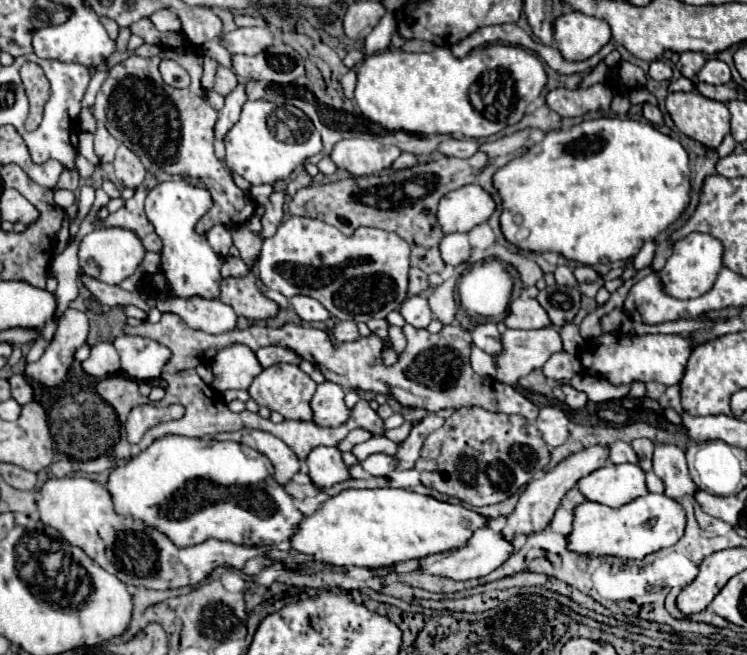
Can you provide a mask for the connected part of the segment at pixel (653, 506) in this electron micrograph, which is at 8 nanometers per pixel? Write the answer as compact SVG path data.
M646 494L620 508L608 508L604 504L586 500L574 506L572 532L568 534L568 550L590 558L618 556L622 560L642 560L646 554L674 546L684 534L684 526L686 526L686 514L682 506L676 500L666 498L664 494Z

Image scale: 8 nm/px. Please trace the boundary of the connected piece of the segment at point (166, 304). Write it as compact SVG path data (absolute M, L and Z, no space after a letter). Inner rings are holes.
M162 294L158 298L160 312L178 314L190 328L202 330L206 334L222 334L236 328L236 312L232 306L220 300L204 298L176 298L174 294Z

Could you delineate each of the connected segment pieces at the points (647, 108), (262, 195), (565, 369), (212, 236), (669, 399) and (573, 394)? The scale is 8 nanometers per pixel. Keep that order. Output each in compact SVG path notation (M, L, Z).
M644 104L644 118L650 122L650 124L662 124L664 118L662 118L662 112L658 110L658 106L652 106L652 104Z
M260 184L260 186L250 186L250 196L254 198L254 202L256 202L258 206L264 206L264 204L268 202L270 194L272 194L272 186L270 186L270 184Z
M558 352L554 356L550 356L550 360L544 364L542 368L546 378L552 380L570 380L572 376L580 374L580 360L568 352Z
M216 224L208 234L206 234L206 238L208 238L208 244L212 246L212 250L218 254L218 256L226 256L228 254L228 250L230 250L230 246L232 246L232 236L230 236L230 230L226 228L226 226L220 226L220 224Z
M668 386L658 402L660 402L662 408L674 408L676 412L682 412L682 406L680 406L680 388L678 386Z
M562 384L562 386L560 386L560 390L564 390L566 406L568 406L570 410L580 410L582 406L586 406L588 398L586 398L586 394L584 394L584 392L580 392L580 390L572 388L570 384Z

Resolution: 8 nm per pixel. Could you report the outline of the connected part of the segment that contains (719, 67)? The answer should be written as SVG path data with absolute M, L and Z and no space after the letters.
M710 58L704 64L704 68L700 70L698 80L706 82L706 84L726 84L726 82L730 82L730 68L724 62L720 62L718 58Z

